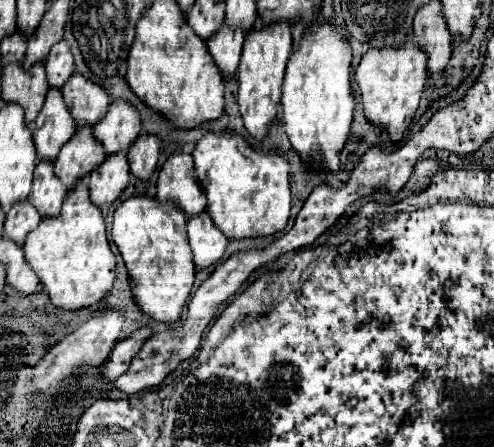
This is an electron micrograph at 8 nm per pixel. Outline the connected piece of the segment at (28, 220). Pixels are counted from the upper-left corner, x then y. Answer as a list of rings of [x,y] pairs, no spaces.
[[[25,200],[25,204],[13,204],[7,210],[5,218],[5,236],[15,240],[17,244],[23,244],[27,238],[27,232],[31,232],[41,222],[39,212],[35,212],[35,206],[31,200]]]

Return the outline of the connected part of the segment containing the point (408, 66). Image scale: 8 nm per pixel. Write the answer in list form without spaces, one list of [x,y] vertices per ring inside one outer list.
[[[413,34],[407,36],[403,44],[397,44],[397,48],[369,48],[367,54],[363,54],[355,70],[355,82],[361,90],[365,116],[371,124],[383,126],[391,134],[393,142],[401,140],[403,132],[411,124],[411,118],[419,108],[427,74],[427,54],[419,44],[415,44]]]

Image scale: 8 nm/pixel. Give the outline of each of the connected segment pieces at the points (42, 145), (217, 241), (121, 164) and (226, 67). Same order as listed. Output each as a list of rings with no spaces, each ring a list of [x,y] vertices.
[[[49,88],[43,110],[39,112],[35,124],[33,124],[33,138],[35,138],[35,148],[37,148],[37,158],[39,160],[55,160],[59,148],[73,136],[75,132],[75,122],[71,120],[71,112],[61,96],[61,90],[55,92],[55,88]]]
[[[203,210],[203,214],[195,216],[195,220],[187,220],[187,232],[189,232],[189,244],[193,250],[193,260],[199,268],[211,266],[221,260],[225,248],[227,248],[227,236],[215,228],[211,216]]]
[[[125,152],[107,154],[105,162],[99,164],[99,168],[95,168],[89,174],[91,200],[101,208],[103,204],[117,200],[127,182],[129,182],[129,162]]]
[[[223,22],[223,28],[219,28],[219,32],[211,36],[211,40],[207,40],[207,48],[221,72],[235,74],[241,58],[243,40],[245,32],[241,28],[231,28],[227,22]]]

